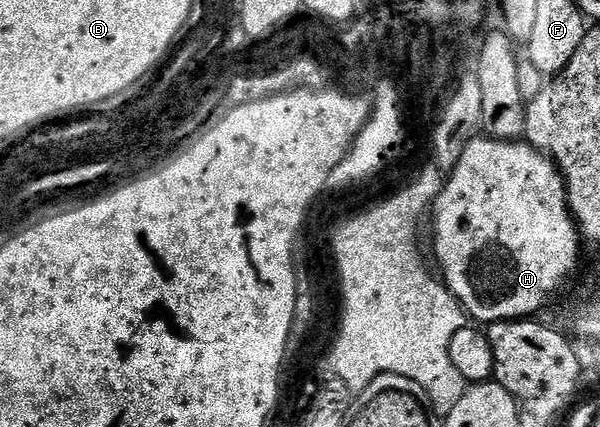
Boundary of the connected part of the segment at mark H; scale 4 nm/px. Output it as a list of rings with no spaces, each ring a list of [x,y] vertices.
[[[476,137],[471,140],[469,146],[464,149],[461,153],[461,161],[457,161],[457,165],[450,173],[446,176],[445,182],[443,184],[442,191],[439,192],[438,199],[435,200],[433,204],[433,215],[435,211],[435,255],[439,258],[439,267],[443,270],[443,275],[441,274],[442,282],[447,284],[447,288],[451,290],[451,294],[454,295],[455,300],[457,300],[464,309],[464,312],[468,316],[471,315],[476,324],[479,325],[490,325],[492,323],[500,323],[506,319],[526,319],[528,317],[535,317],[539,310],[558,293],[563,287],[563,282],[570,277],[575,271],[575,266],[579,263],[579,247],[581,251],[581,231],[577,226],[575,217],[571,213],[571,207],[567,204],[567,184],[563,182],[563,175],[560,173],[559,168],[555,165],[555,160],[551,158],[550,155],[542,152],[537,147],[532,147],[530,143],[526,141],[508,141],[505,139],[493,139],[490,137]]]

